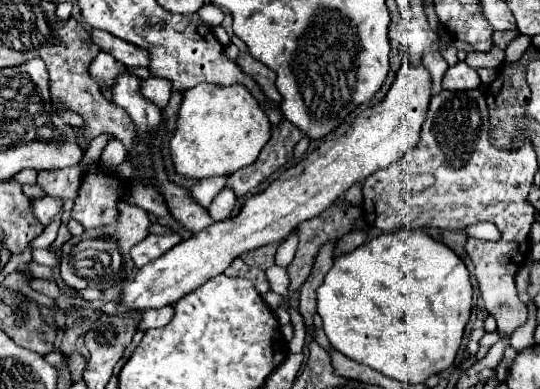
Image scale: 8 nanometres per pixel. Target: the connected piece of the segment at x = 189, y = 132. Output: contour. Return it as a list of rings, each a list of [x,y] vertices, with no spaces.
[[[199,83],[197,87],[187,89],[183,93],[177,131],[169,141],[169,147],[171,147],[173,165],[181,175],[193,177],[193,179],[205,179],[211,175],[227,175],[241,167],[251,165],[261,153],[261,149],[265,147],[265,143],[269,141],[269,137],[271,137],[271,123],[263,107],[259,105],[259,101],[249,93],[249,89],[245,89],[245,85],[221,87],[213,83]]]

